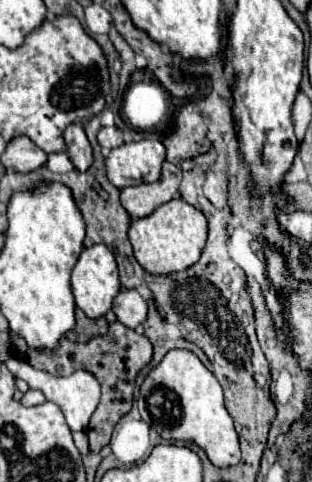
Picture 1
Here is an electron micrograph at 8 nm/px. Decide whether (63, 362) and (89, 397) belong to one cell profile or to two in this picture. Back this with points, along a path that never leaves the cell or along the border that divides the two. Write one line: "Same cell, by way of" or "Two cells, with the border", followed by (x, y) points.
Two cells, with the border (46, 372), (55, 376), (68, 376), (76, 369), (92, 372), (100, 382), (102, 394), (99, 405), (91, 417)

